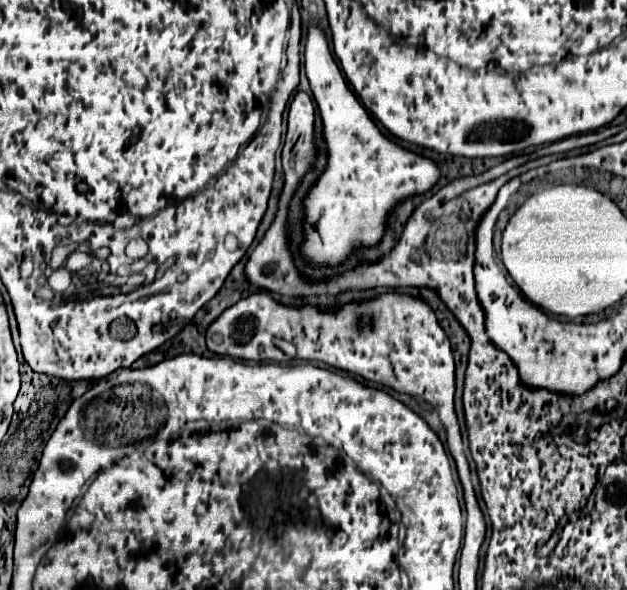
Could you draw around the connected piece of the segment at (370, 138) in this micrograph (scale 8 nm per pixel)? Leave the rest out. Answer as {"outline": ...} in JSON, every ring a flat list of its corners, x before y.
{"outline":[[309,27,307,43,305,43,305,71,313,89,313,97,317,101,321,119,323,119,323,137,327,141,329,149,329,163,327,171,319,177,319,181,311,187,307,199,305,199,305,243,301,247,303,257,311,261,313,265,339,265,357,245,373,247,379,243,383,235,383,227,387,221,389,211,397,201,401,201,407,195,425,193,431,189,439,179,439,169,431,159,419,157,395,143,391,143,387,137,381,135,365,107,359,103,359,99,353,95,353,91,347,87,345,78,337,62,331,57,325,33,319,27]]}

